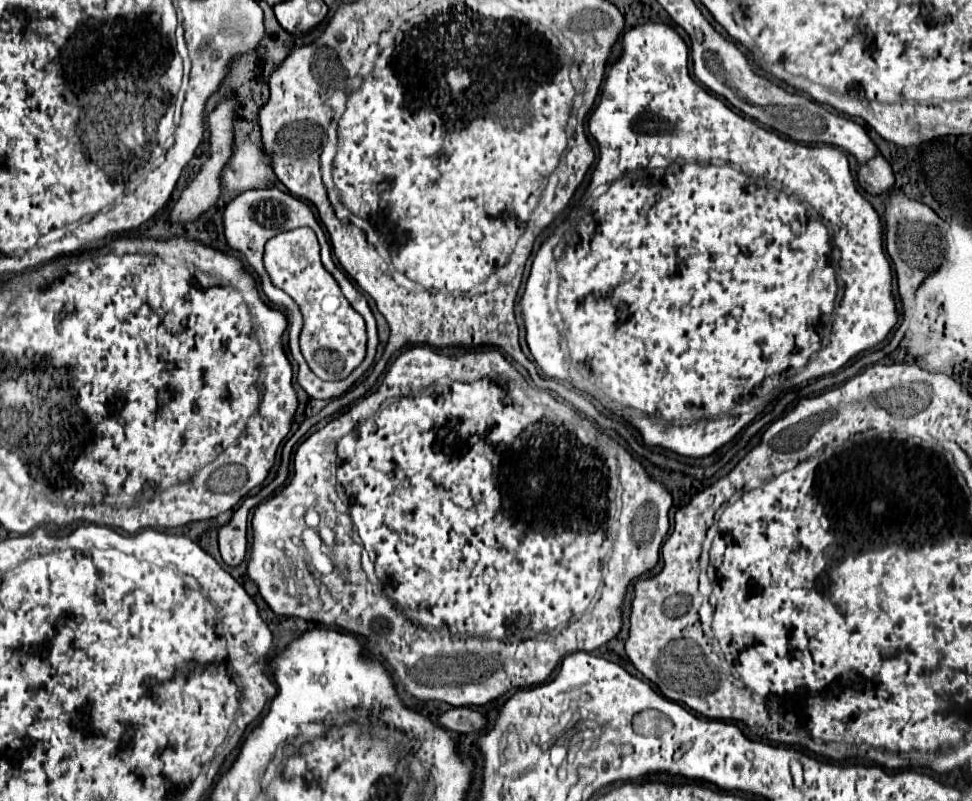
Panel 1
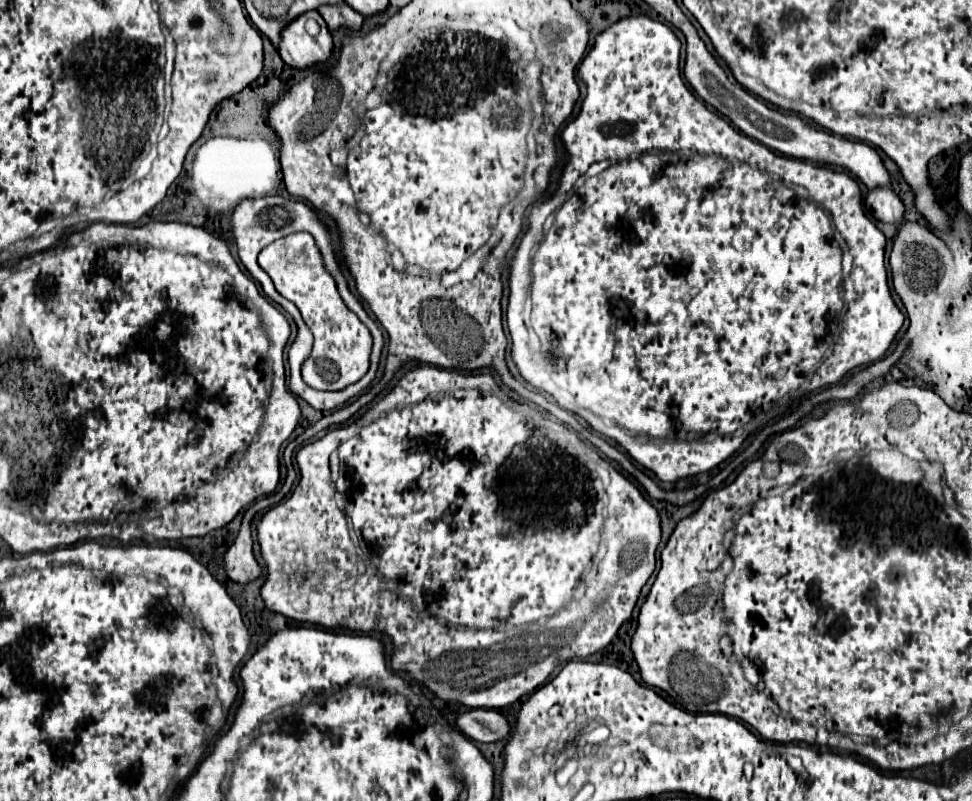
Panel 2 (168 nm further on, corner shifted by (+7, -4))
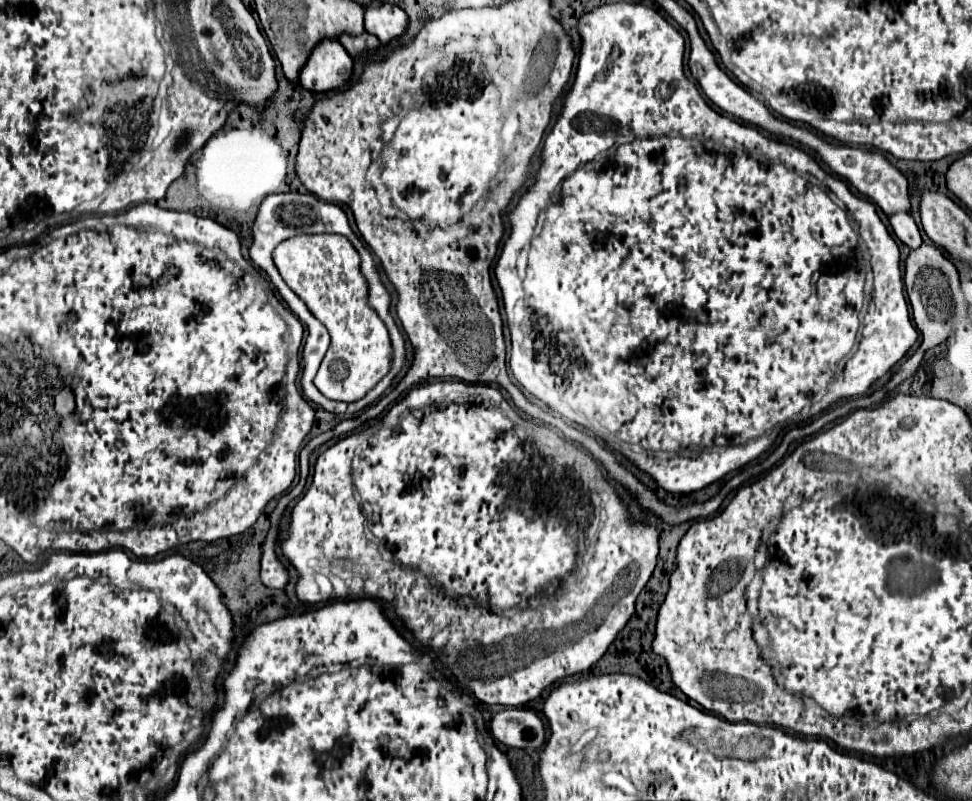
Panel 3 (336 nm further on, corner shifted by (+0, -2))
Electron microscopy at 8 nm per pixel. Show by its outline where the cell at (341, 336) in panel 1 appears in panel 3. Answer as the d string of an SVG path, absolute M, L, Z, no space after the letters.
M297 235L283 241L275 249L273 261L281 277L287 281L287 285L305 301L309 311L327 327L331 335L331 347L319 367L319 373L315 377L315 387L319 387L319 391L333 401L345 401L345 403L359 401L391 369L389 331L383 325L381 317L375 313L375 309L369 309L369 303L367 303L369 287L367 287L367 279L363 279L363 273L359 269L359 263L361 263L359 253L351 245L351 241L343 235Z

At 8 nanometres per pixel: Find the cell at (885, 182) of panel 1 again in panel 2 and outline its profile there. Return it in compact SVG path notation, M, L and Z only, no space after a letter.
M874 187L864 197L866 209L874 213L878 221L900 223L904 219L904 205L892 187Z

